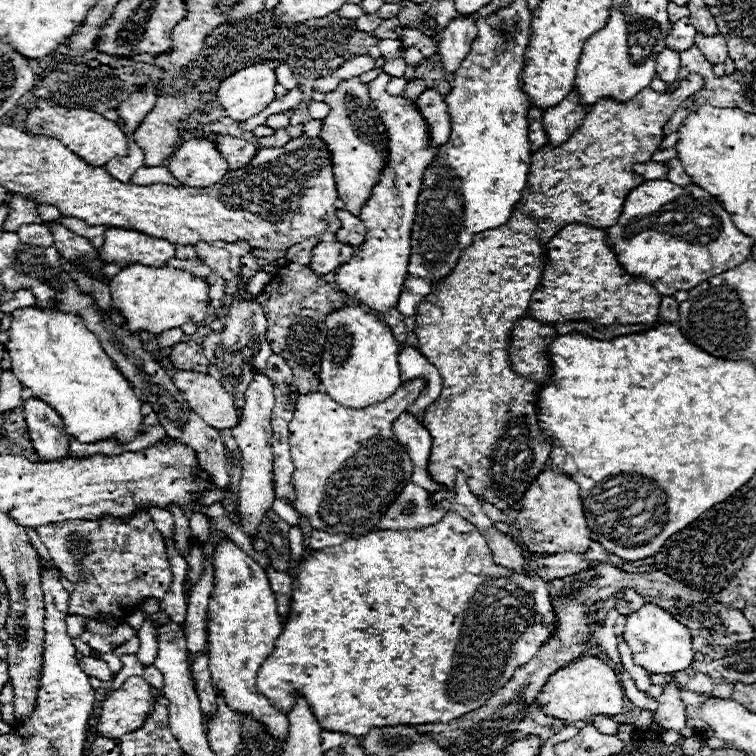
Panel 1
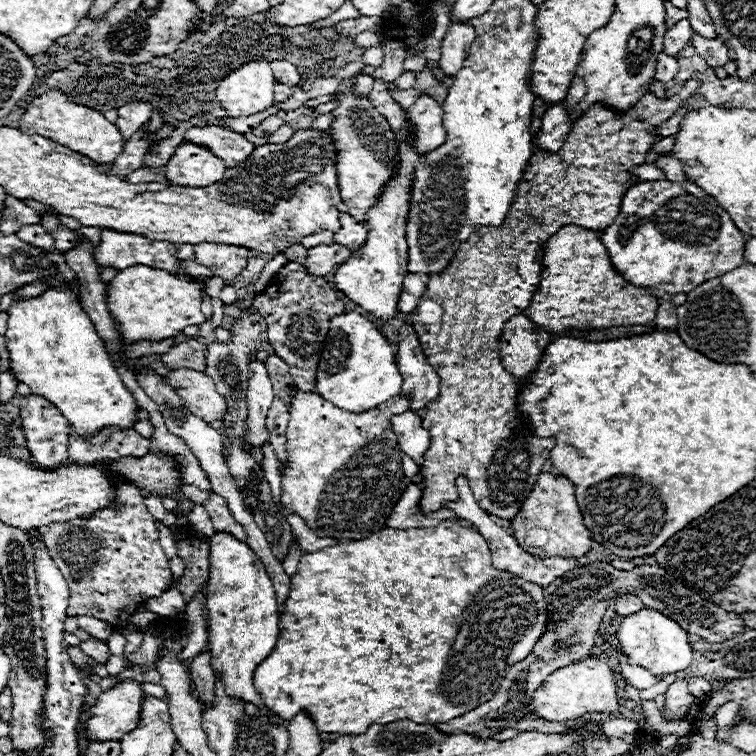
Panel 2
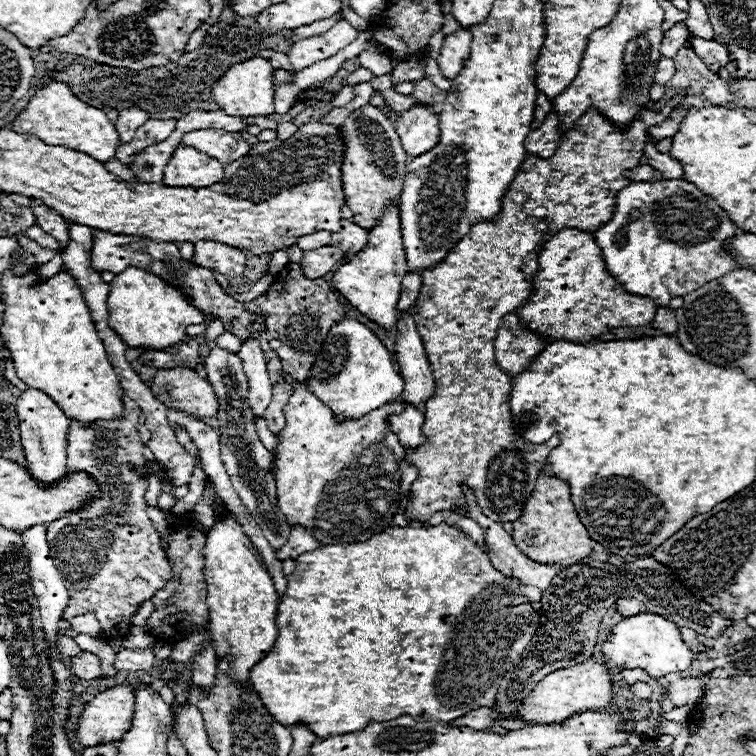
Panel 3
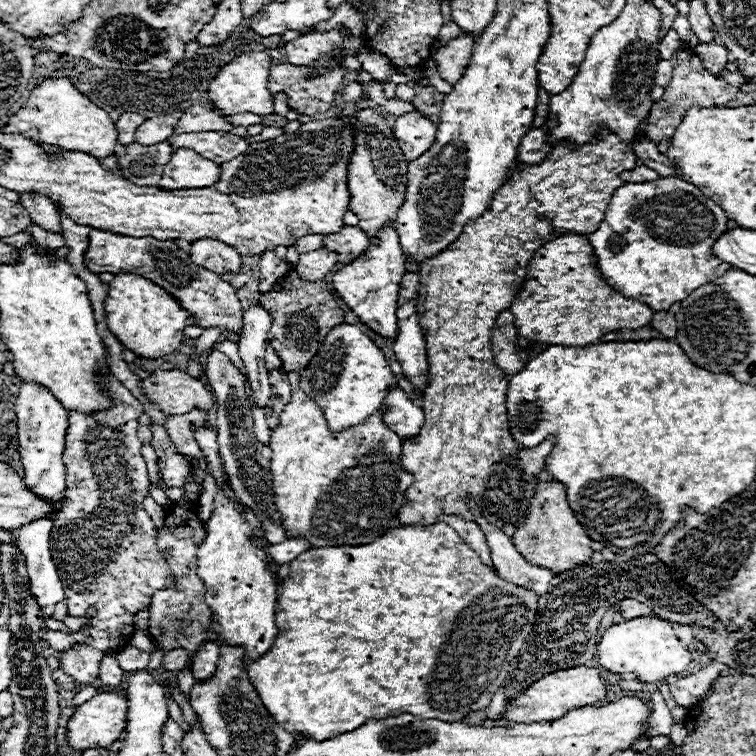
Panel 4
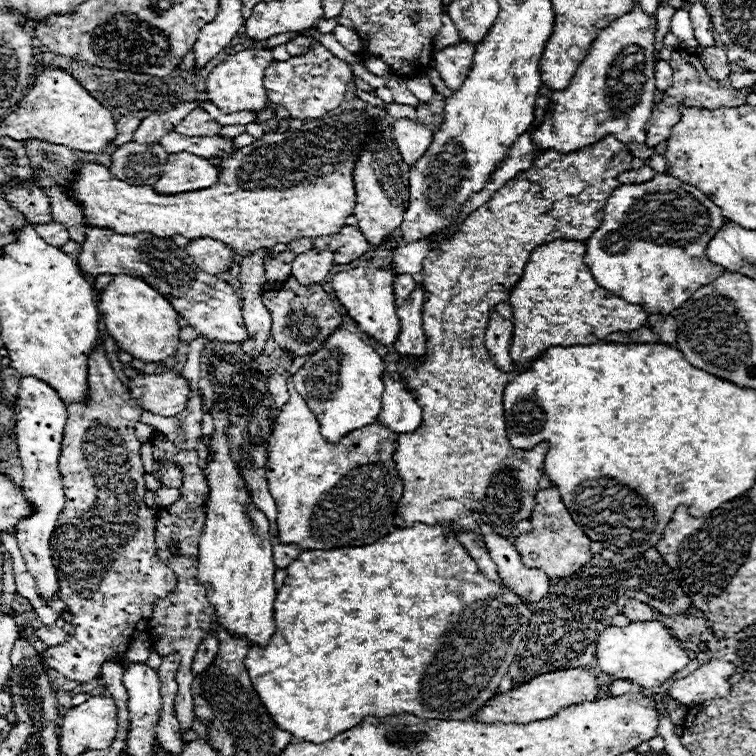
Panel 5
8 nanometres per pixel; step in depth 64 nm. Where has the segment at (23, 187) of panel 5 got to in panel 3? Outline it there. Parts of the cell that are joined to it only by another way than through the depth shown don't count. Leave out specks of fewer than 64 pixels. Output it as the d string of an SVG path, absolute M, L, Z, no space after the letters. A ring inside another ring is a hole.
M32 200L30 208L36 216L36 224L40 224L40 228L44 228L50 236L56 236L56 240L60 240L60 246L66 248L70 240L66 220L60 214L56 214L52 208L44 206L40 200Z

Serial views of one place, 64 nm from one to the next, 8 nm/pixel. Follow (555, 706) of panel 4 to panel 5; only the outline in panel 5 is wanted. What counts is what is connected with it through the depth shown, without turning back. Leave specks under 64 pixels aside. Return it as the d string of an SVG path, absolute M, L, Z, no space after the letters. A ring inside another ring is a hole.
M570 668L564 672L548 672L544 676L536 676L530 682L524 682L522 686L516 686L508 690L506 694L492 698L484 708L480 708L474 714L474 720L478 722L536 722L544 720L546 716L556 716L562 708L580 704L580 702L592 702L600 696L600 684L592 670L588 668Z

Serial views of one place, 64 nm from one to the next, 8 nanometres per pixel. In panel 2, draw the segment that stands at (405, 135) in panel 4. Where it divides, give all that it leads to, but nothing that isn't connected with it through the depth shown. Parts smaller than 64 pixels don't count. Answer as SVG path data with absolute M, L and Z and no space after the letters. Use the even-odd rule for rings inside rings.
M428 94L418 96L418 100L408 108L408 116L416 128L418 152L432 152L434 148L444 144L446 128L442 112L444 112L442 104Z

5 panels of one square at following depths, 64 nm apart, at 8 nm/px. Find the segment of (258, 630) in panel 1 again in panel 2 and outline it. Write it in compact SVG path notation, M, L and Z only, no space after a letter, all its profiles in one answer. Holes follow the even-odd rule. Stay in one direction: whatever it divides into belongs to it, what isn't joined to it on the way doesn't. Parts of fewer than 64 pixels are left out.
M216 532L208 538L210 544L210 580L206 594L208 610L208 652L212 656L212 668L218 678L224 680L224 688L232 700L244 700L244 704L256 704L272 724L284 724L282 718L272 714L262 702L262 696L254 688L254 672L258 664L270 656L280 634L280 612L272 580L268 578L260 558L226 532Z

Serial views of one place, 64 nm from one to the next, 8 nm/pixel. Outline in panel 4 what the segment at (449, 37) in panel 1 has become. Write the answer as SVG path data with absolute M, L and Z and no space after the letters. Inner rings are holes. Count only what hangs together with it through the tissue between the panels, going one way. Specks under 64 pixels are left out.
M460 34L458 38L452 38L444 46L440 46L440 48L434 50L432 60L436 62L438 74L446 82L456 84L462 78L464 68L468 66L470 56L472 56L472 44L474 44L472 36Z

